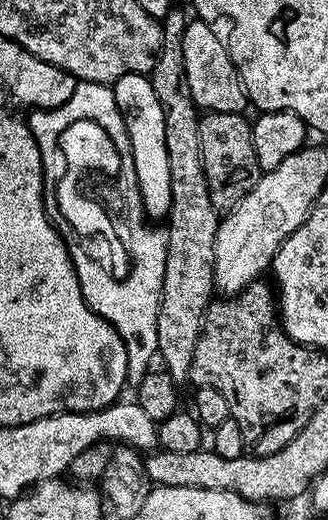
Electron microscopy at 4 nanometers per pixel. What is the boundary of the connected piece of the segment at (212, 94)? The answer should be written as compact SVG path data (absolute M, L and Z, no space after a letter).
M193 18L186 23L183 30L183 67L187 69L187 90L191 90L191 98L202 113L244 113L250 107L249 96L236 66L231 62L231 54L227 54L227 46L223 46L219 34L215 34L207 22Z

